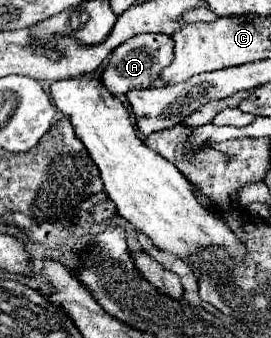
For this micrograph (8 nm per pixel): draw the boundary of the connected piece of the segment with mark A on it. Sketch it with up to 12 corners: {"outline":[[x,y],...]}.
{"outline":[[136,34],[112,52],[114,96],[150,88],[174,58],[170,36]]}

